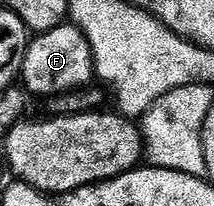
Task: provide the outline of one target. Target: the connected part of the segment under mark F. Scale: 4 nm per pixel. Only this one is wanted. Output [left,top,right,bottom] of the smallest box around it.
[20,23,95,97]

